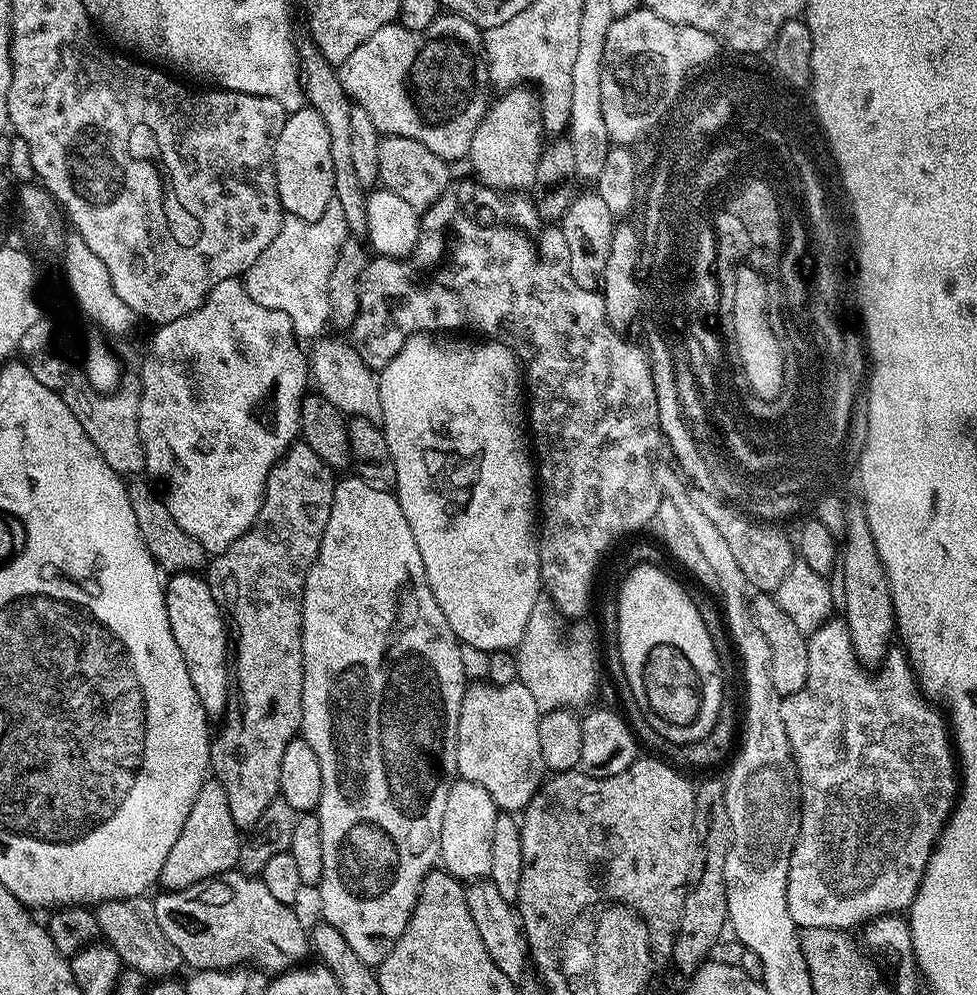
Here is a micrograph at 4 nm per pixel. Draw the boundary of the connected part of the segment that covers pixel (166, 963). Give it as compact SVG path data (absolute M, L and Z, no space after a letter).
M147 895L101 900L95 905L94 911L99 935L108 939L105 941L118 954L121 965L138 970L145 978L172 978L182 968L178 950L174 950L170 938L162 934L158 914L154 914L152 900Z

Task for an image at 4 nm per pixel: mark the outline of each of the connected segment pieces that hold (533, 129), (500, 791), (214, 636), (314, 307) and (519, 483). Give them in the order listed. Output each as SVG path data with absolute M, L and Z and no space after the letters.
M517 86L501 91L497 96L500 97L497 100L495 97L489 103L478 130L474 130L466 160L467 163L472 163L472 168L476 171L473 172L475 179L487 188L516 194L521 190L528 190L528 187L531 189L536 183L538 158L542 151L542 139L546 134L544 121L537 93L531 87Z
M476 682L462 698L456 771L459 779L482 786L501 813L523 813L545 783L542 745L538 742L541 715L534 694L519 682L504 684L501 688L491 688L488 682Z
M196 572L169 575L164 597L170 630L174 634L174 642L178 642L178 650L182 650L182 658L186 658L190 682L194 682L194 690L198 690L198 698L209 717L223 717L230 695L230 632L221 601L210 590L207 579Z
M333 198L330 206L326 206L326 214L322 214L322 218L318 218L314 222L306 222L305 220L293 220L286 218L282 222L282 226L278 230L278 234L274 238L274 242L270 242L270 246L266 246L266 250L262 250L262 254L258 254L258 262L254 262L254 266L250 266L250 270L244 273L242 279L244 288L250 294L250 298L254 298L254 302L258 302L258 306L266 306L270 310L282 310L282 314L286 314L286 318L290 318L292 323L292 331L297 337L310 336L316 338L325 330L324 327L329 327L330 313L328 310L328 283L330 282L330 270L334 270L334 262L338 258L338 250L342 246L344 239L349 237L349 230L346 226L346 214L342 214L342 206L338 206L338 202Z
M432 334L411 336L406 346L402 346L398 355L379 373L384 420L382 427L386 446L390 446L390 454L394 458L396 471L394 491L397 502L402 506L402 514L406 514L406 522L410 522L410 531L414 534L418 554L422 554L422 566L430 590L438 606L442 606L442 614L446 614L446 622L450 622L450 630L454 630L456 639L461 645L477 647L478 650L489 654L500 651L512 652L519 649L522 638L526 634L526 626L530 622L530 614L537 600L542 596L537 552L538 479L534 471L533 457L530 455L530 444L526 439L526 404L522 399L522 369L511 348L506 348L503 344L495 342L471 344L468 340L452 339L456 338L437 338Z

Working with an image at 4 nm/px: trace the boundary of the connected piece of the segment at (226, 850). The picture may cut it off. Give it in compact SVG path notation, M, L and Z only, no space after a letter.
M215 778L205 780L198 790L198 798L194 806L190 806L190 814L186 814L186 826L182 826L182 834L178 834L178 842L166 854L166 862L162 862L159 883L168 890L182 890L213 876L221 876L223 872L231 872L239 865L242 847L242 829L236 825L234 814L230 812L230 798L223 785Z

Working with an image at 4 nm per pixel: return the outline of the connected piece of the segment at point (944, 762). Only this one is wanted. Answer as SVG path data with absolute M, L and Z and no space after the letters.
M829 618L821 625L820 628L815 629L807 637L808 646L808 665L806 666L806 686L802 686L802 690L798 690L794 694L783 697L780 702L780 713L782 714L782 726L786 726L786 738L792 747L792 756L796 760L796 773L800 775L800 798L802 801L802 819L800 821L800 829L798 830L798 838L794 842L794 850L790 858L790 870L788 871L788 881L786 882L786 906L790 906L790 918L794 918L797 929L802 928L838 928L841 930L849 930L854 924L861 925L878 916L885 916L887 914L900 914L911 909L914 898L918 894L920 884L924 880L924 871L928 869L928 859L932 857L932 849L936 847L940 834L944 830L945 824L948 822L948 817L952 814L952 809L958 803L958 756L954 751L954 740L950 735L950 724L944 716L939 712L941 709L929 697L925 696L920 691L920 686L917 677L912 670L912 664L908 661L907 655L899 647L889 647L888 653L875 671L871 672L860 663L860 659L854 654L854 646L852 639L848 633L848 626L840 618Z

